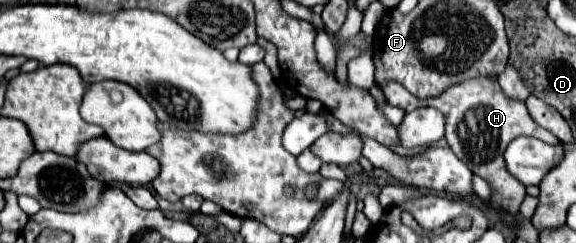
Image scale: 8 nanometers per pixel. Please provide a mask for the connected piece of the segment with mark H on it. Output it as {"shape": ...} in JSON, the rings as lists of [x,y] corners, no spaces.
{"shape":[[[486,77],[468,79],[466,83],[450,87],[446,93],[442,93],[434,99],[414,99],[414,95],[410,95],[410,91],[406,91],[400,83],[378,83],[378,87],[382,89],[382,93],[386,95],[390,105],[402,107],[406,113],[414,111],[414,107],[426,107],[426,105],[440,109],[446,117],[446,141],[448,141],[450,149],[454,151],[454,155],[460,161],[464,161],[474,175],[480,175],[482,179],[486,179],[492,185],[492,189],[494,189],[492,203],[506,209],[510,213],[510,217],[508,217],[510,221],[514,219],[514,215],[518,213],[520,203],[526,195],[526,187],[522,183],[518,183],[518,179],[512,179],[512,175],[506,169],[504,151],[506,151],[508,143],[522,135],[535,137],[550,145],[559,143],[558,138],[554,137],[550,131],[538,127],[530,119],[530,113],[526,111],[526,105],[522,101],[508,99],[496,81],[486,79]]]}

